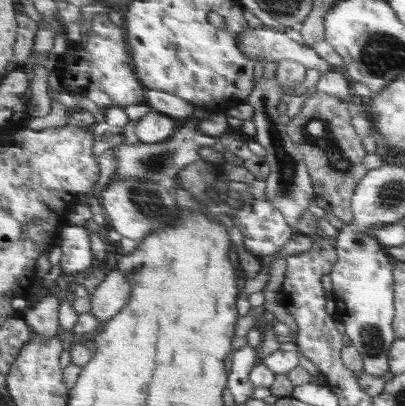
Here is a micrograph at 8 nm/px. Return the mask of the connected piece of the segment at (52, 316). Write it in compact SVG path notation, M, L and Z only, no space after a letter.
M47 294L35 307L24 312L24 319L32 327L34 334L41 338L57 338L61 328L61 299L55 294Z

